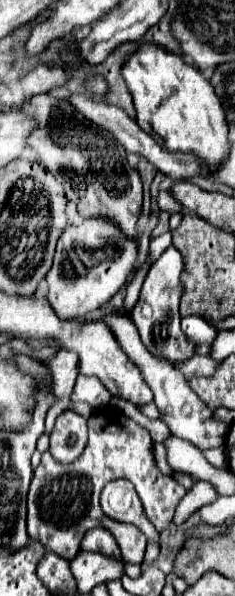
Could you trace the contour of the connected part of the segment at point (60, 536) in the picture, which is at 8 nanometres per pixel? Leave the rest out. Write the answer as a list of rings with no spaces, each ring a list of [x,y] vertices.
[[[100,408],[100,412],[94,412],[88,420],[88,444],[80,458],[76,458],[70,464],[60,464],[52,458],[50,452],[42,454],[40,466],[34,470],[34,478],[28,492],[28,534],[32,540],[38,540],[44,548],[50,552],[56,552],[58,556],[66,560],[74,560],[80,552],[80,542],[84,534],[90,528],[104,526],[108,528],[126,562],[130,564],[142,564],[144,550],[146,550],[146,536],[132,524],[122,524],[116,520],[110,520],[98,504],[98,496],[102,488],[116,480],[126,478],[136,486],[136,492],[142,500],[144,512],[150,518],[150,522],[156,526],[156,530],[164,530],[174,516],[174,510],[178,506],[186,490],[172,477],[162,474],[154,462],[154,442],[142,426],[138,426],[134,420],[122,414],[118,408]]]

